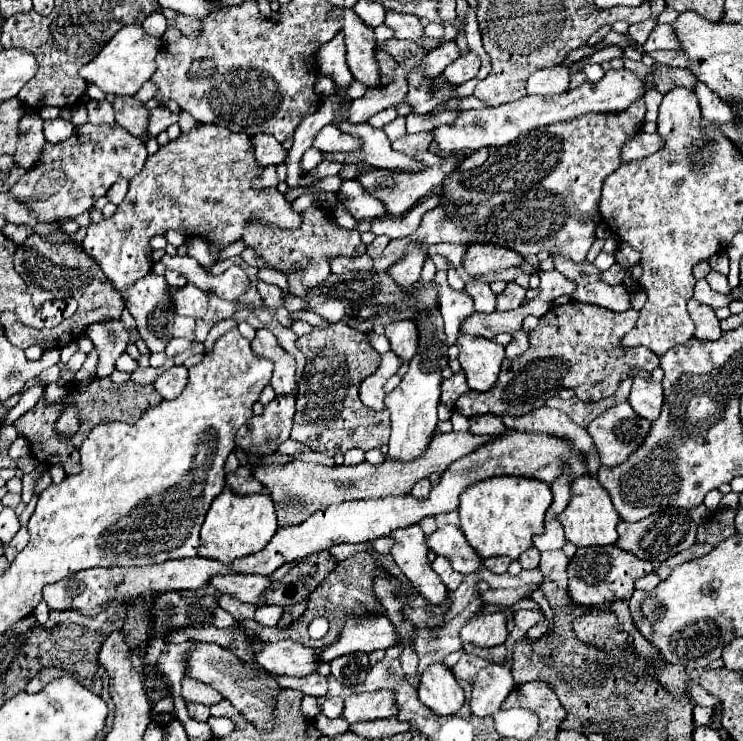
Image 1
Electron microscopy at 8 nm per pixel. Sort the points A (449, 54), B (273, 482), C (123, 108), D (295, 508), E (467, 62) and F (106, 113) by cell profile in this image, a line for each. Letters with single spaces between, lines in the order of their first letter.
A
B D
C
E
F

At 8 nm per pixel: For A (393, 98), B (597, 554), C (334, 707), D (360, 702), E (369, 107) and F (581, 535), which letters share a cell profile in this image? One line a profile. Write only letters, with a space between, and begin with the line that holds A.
A E
B
C
D
F

